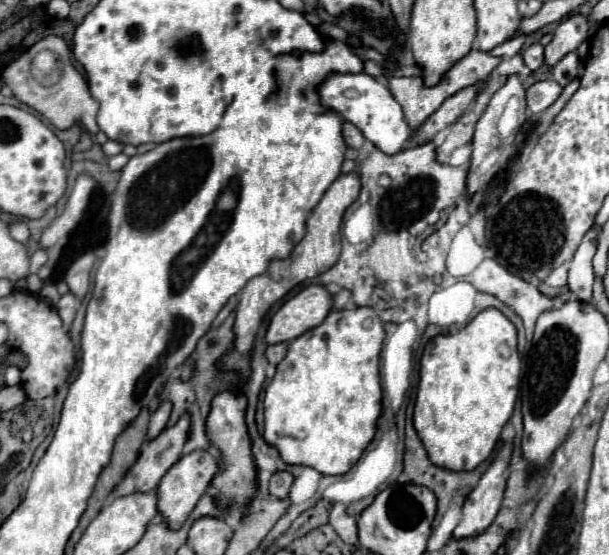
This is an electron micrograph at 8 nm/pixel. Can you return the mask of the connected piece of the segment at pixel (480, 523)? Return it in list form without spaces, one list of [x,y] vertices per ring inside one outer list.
[[[504,440],[490,468],[482,474],[480,482],[474,486],[474,492],[470,492],[470,496],[466,498],[462,520],[454,528],[454,538],[476,536],[492,524],[504,498],[504,490],[506,490],[504,474],[510,466],[512,450],[514,450],[512,440]]]

